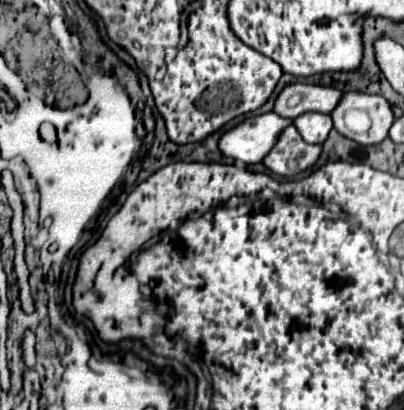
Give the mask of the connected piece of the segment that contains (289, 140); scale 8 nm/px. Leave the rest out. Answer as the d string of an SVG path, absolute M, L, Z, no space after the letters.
M288 125L272 147L272 153L264 157L264 165L280 177L296 177L316 163L320 151L320 145L306 143L300 137L298 129L294 125Z

